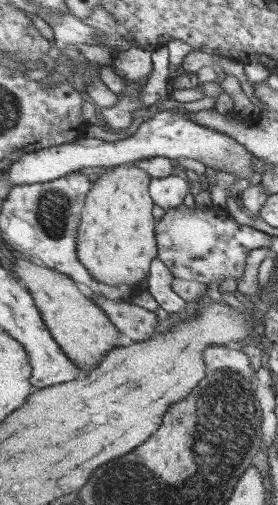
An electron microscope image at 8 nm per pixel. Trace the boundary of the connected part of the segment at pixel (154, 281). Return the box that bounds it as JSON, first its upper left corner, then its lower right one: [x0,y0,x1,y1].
[145,257,187,313]

